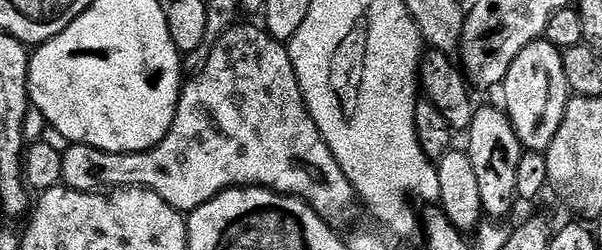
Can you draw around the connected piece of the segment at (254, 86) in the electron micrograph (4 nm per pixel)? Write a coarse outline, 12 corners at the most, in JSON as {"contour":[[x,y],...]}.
{"contour":[[215,39],[168,135],[141,154],[69,145],[63,185],[300,199],[333,228],[357,194],[287,45]]}

